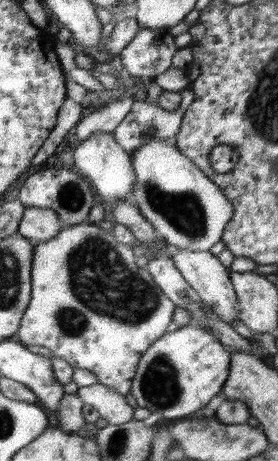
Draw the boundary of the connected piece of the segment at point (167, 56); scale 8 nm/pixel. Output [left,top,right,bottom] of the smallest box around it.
[120,27,177,79]

